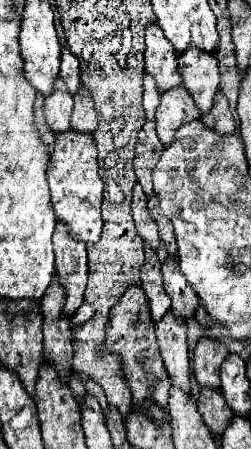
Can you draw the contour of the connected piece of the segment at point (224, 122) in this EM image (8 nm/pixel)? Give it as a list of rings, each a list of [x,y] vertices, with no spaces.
[[[215,93],[215,103],[213,103],[211,111],[201,117],[201,121],[209,129],[217,131],[219,135],[231,135],[235,131],[235,121],[233,121],[233,115],[229,111],[229,103],[223,97],[223,93]]]

